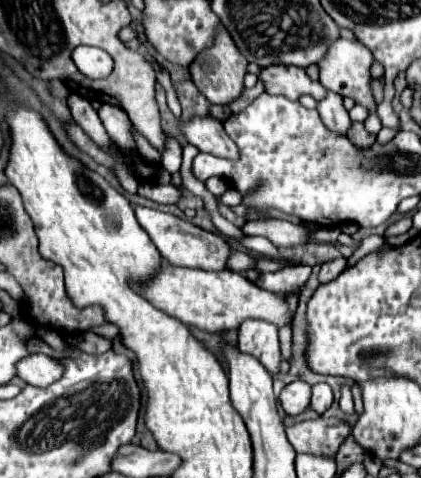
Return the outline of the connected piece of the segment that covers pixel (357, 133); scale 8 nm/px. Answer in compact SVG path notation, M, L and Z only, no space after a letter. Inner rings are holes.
M354 123L352 129L350 129L348 139L350 139L352 145L358 147L358 149L370 149L370 147L374 145L374 141L376 141L376 135L366 133L366 129L364 129L362 123Z

